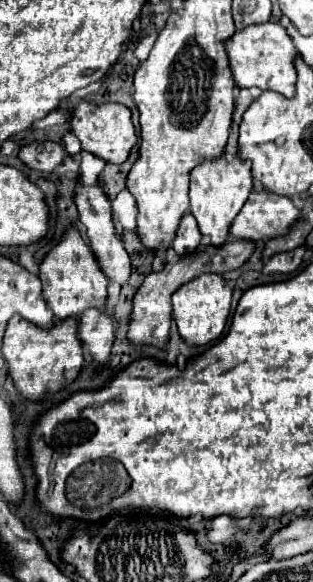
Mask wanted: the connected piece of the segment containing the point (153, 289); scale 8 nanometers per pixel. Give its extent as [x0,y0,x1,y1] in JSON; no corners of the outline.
[127,240,255,348]

